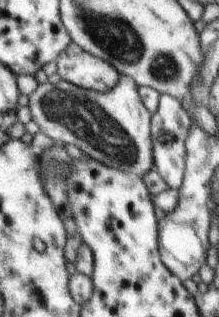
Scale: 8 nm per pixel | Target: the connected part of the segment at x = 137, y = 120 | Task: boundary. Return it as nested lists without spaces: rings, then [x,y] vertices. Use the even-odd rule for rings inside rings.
[[[121,76],[111,91],[98,91],[72,87],[65,80],[52,85],[39,84],[28,95],[32,120],[40,132],[57,143],[75,145],[95,161],[107,167],[138,175],[153,170],[153,139],[151,139],[151,110],[141,101],[138,86]]]

